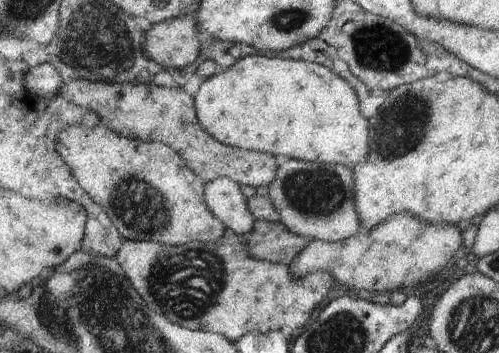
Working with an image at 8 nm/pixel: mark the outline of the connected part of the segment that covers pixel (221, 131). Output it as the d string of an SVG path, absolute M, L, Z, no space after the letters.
M248 55L238 59L225 72L204 81L197 97L199 119L210 136L222 144L272 156L288 156L315 163L336 163L355 167L368 160L368 124L360 112L360 102L352 86L319 63L299 59L268 58Z

